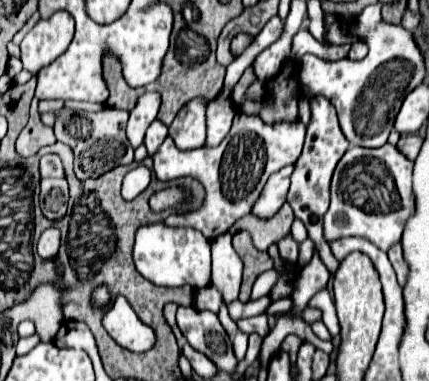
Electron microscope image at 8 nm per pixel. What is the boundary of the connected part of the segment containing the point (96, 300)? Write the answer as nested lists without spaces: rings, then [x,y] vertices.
[[[98,286],[92,292],[91,302],[93,306],[104,308],[110,301],[110,290],[108,286]]]

